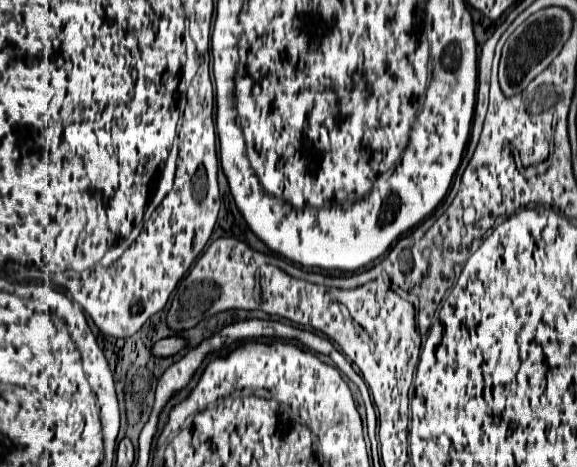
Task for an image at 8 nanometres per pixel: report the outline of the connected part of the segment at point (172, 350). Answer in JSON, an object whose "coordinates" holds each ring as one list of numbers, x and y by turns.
{"coordinates":[[173,335,173,337,165,337,157,343,153,343,151,353,157,355,157,357,169,357,169,355,179,353,183,347,185,347,185,339,179,337,179,335]]}

